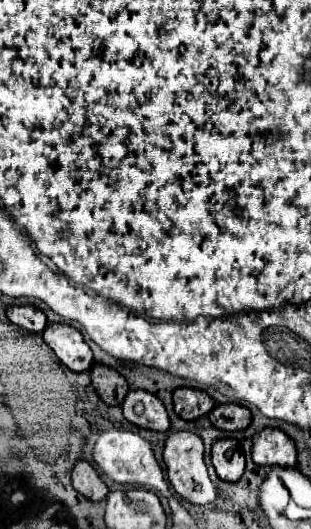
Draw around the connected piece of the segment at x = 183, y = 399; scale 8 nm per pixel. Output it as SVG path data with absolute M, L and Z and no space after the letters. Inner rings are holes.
M178 388L174 392L174 412L182 420L198 420L206 416L212 408L214 408L214 400L202 390Z

